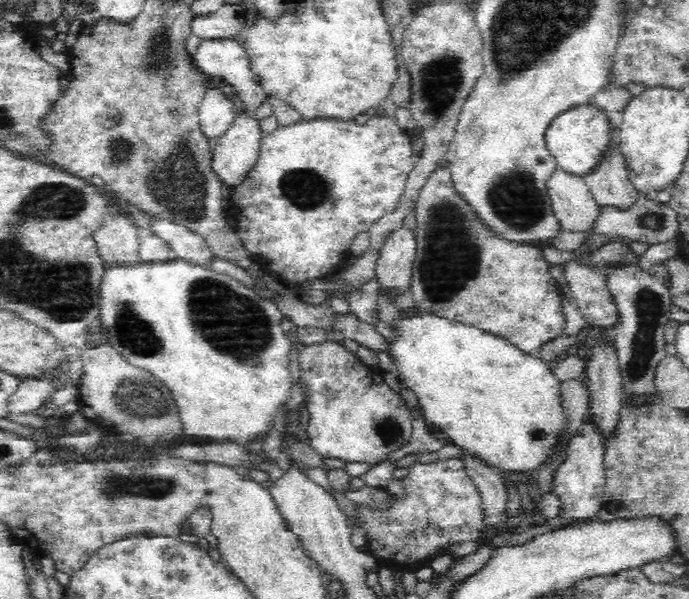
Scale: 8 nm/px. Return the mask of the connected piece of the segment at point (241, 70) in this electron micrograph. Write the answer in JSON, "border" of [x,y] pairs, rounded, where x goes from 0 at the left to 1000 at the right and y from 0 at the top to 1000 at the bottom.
{"border":[[[315,63],[298,65],[287,73],[284,87],[276,93],[279,109],[287,120],[296,120],[302,127],[316,127],[316,130],[327,130],[335,137],[347,154],[348,167],[351,169],[351,185],[357,195],[366,195],[372,180],[386,169],[388,157],[382,150],[377,137],[366,132],[367,122],[363,115],[363,100],[360,98],[358,83],[354,80],[343,63]]]}

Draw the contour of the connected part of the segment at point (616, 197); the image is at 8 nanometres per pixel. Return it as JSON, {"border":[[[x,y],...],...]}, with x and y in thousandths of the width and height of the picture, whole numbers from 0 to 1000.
{"border":[[[888,245],[881,262],[848,297],[865,342],[910,352],[932,329],[911,297],[907,264],[897,245]]]}

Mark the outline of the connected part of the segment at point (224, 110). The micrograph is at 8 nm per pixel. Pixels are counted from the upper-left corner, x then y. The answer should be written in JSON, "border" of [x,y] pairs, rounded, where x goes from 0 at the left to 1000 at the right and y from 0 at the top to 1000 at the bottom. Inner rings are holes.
{"border":[[[302,149],[292,170],[287,215],[306,239],[325,227],[344,199],[337,172],[316,149]]]}

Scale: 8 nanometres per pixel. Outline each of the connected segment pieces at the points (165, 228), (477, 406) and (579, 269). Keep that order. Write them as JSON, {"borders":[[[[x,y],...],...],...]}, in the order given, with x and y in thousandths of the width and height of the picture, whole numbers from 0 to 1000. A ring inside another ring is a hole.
{"borders":[[[[218,364],[212,372],[221,386],[255,422],[258,432],[267,432],[276,441],[305,449],[313,422],[305,409],[286,391],[264,376]]],[[[598,514],[595,529],[583,533],[578,551],[575,551],[573,568],[567,571],[570,584],[569,604],[575,608],[579,626],[592,649],[598,649],[607,663],[607,673],[615,689],[617,703],[628,711],[628,716],[637,718],[646,728],[657,735],[657,741],[679,753],[679,756],[700,768],[711,781],[723,781],[730,788],[752,788],[752,791],[775,791],[784,788],[795,778],[801,778],[807,768],[820,766],[824,761],[827,748],[826,735],[833,723],[827,723],[827,696],[819,683],[819,663],[816,663],[814,634],[804,624],[801,611],[788,604],[778,591],[758,588],[745,574],[730,564],[720,564],[711,556],[697,554],[694,548],[679,548],[673,541],[662,539],[659,534],[647,534],[647,529],[610,526],[604,514]]],[[[824,439],[816,447],[829,494],[852,541],[887,551],[900,541],[896,504],[874,456],[843,439]]]]}

